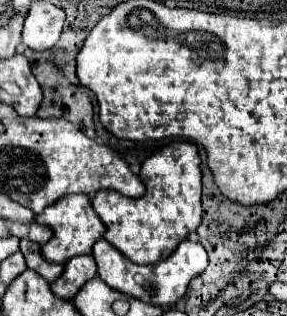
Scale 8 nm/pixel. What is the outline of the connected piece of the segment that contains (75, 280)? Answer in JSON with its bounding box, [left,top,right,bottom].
[50,255,96,299]

